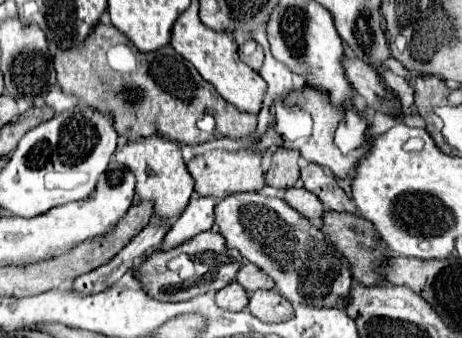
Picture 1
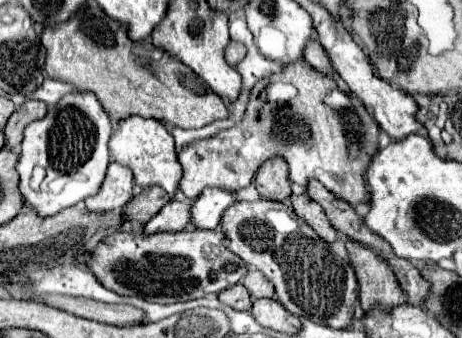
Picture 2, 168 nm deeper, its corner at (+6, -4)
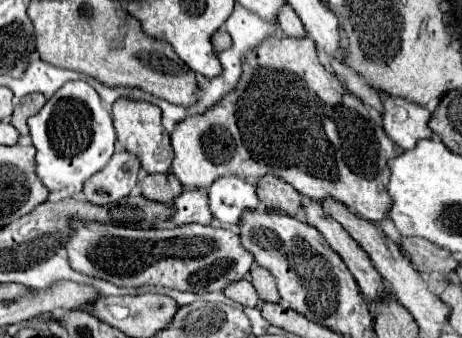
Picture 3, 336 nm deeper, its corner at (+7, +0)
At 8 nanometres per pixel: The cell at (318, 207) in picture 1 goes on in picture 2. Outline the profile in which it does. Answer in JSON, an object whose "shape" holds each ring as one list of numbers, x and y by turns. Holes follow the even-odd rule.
{"shape":[[305,193,303,195,291,195,291,205,293,205,293,211,305,223,309,223,319,237,323,237,325,241,335,241,337,231,331,227,331,223,329,223,329,219,327,219,327,215,325,215,321,205,317,205]]}

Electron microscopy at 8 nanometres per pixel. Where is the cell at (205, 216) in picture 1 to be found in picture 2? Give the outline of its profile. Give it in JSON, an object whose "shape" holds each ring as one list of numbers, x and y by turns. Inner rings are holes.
{"shape":[[205,189,191,207,191,227,195,229,217,229,221,213,233,205,235,193,225,189]]}

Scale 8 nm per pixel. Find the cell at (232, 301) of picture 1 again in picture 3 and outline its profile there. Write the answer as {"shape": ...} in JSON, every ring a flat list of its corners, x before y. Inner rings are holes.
{"shape":[[240,279,240,281,234,281,232,285,226,287,226,297,240,303,240,305,246,305,246,307,256,307,258,303,258,293,254,289,254,285,248,281,248,279]]}

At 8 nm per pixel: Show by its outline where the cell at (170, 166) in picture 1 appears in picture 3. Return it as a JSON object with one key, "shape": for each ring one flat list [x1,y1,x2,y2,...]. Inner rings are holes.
{"shape":[[122,97,112,107,112,119,116,129,116,139,126,151,136,153,140,157,140,163,148,173,168,173,174,153,170,147,170,137,160,123,160,107,146,101]]}

